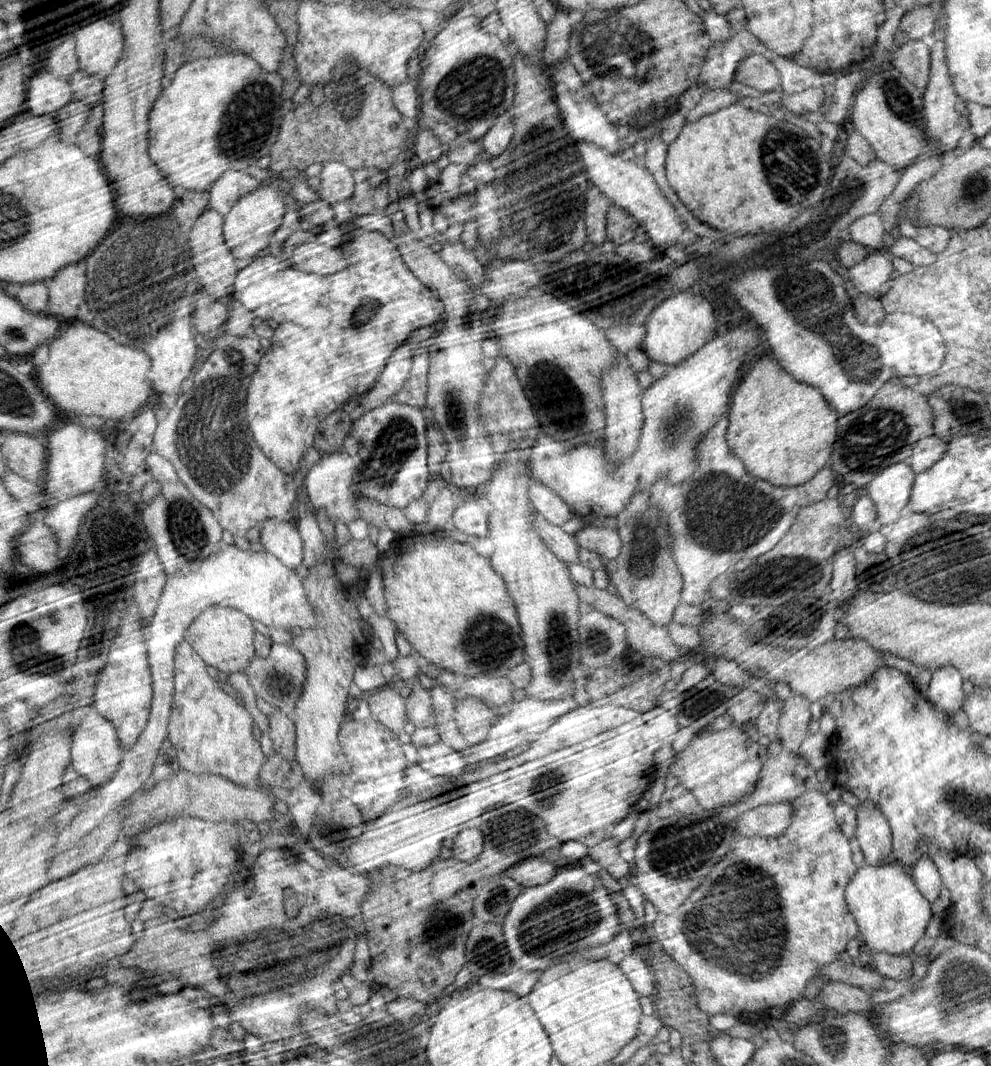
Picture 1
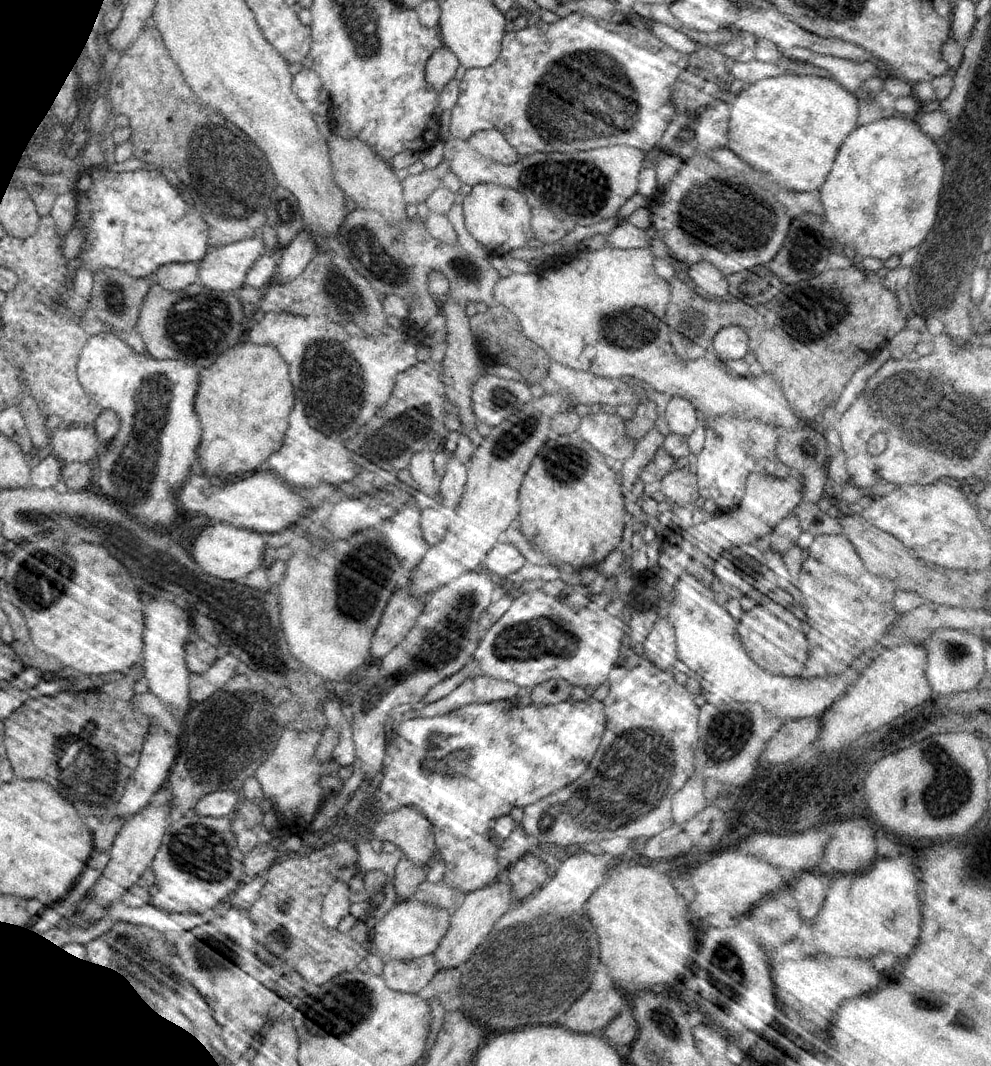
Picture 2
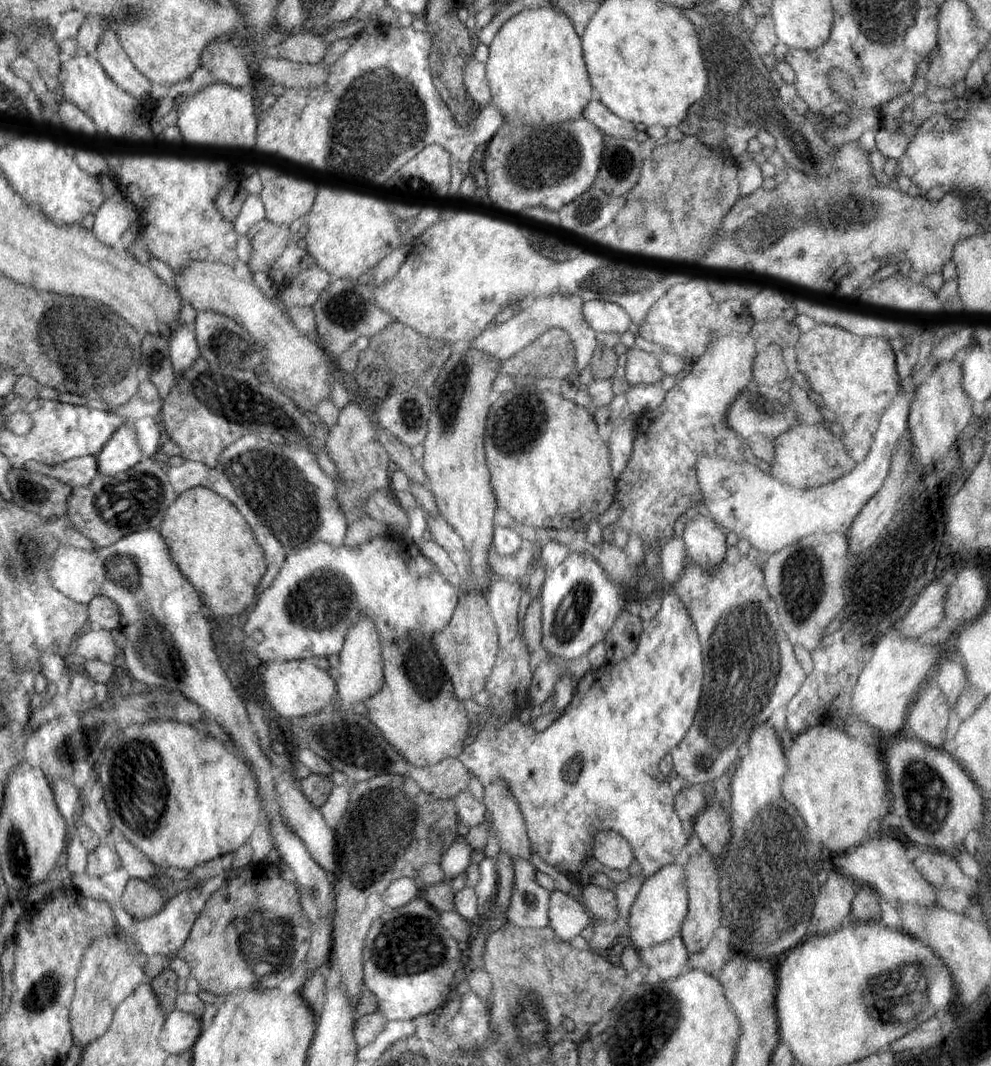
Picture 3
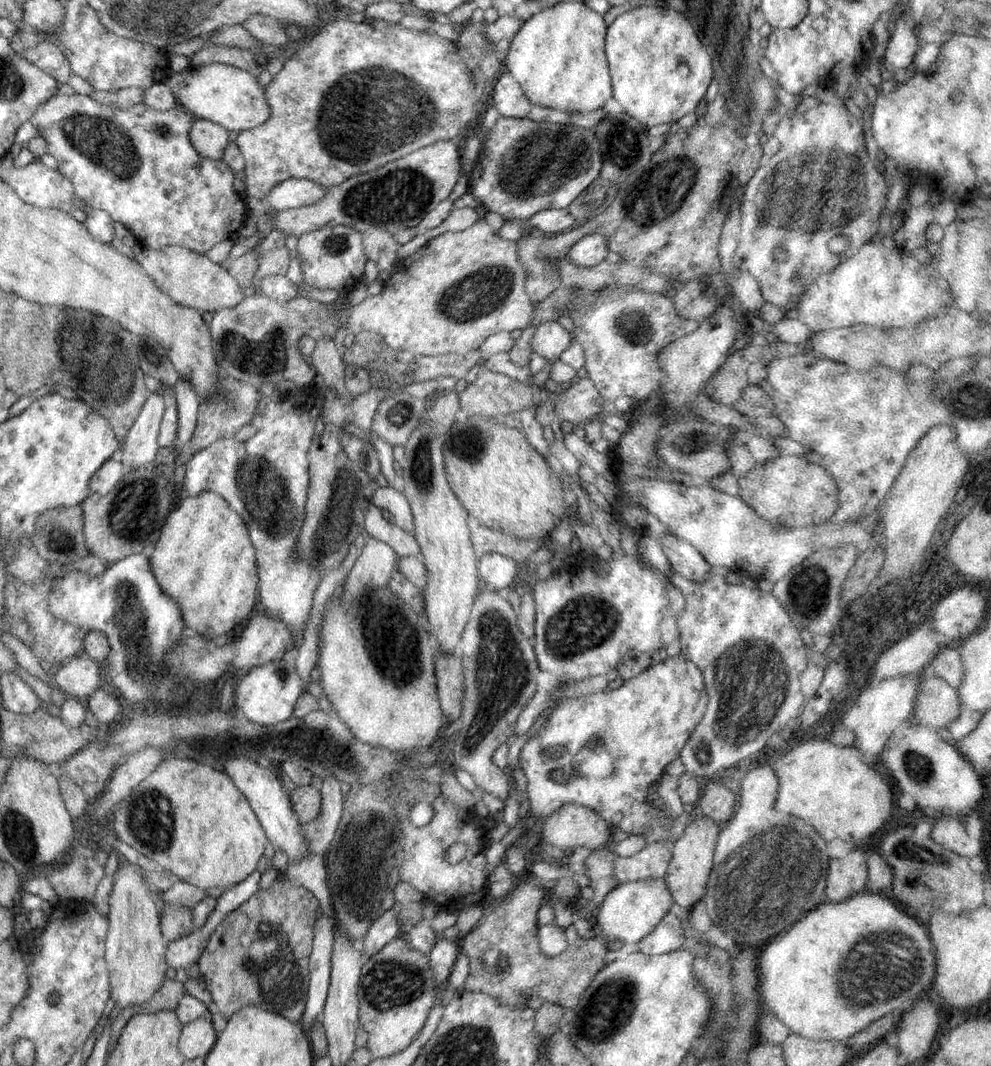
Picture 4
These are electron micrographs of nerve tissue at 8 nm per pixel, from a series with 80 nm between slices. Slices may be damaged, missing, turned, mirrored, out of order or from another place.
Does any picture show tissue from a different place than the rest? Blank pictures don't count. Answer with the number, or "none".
none

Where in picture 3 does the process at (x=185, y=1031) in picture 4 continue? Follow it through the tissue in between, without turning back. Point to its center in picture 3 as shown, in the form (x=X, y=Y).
(x=180, y=1033)

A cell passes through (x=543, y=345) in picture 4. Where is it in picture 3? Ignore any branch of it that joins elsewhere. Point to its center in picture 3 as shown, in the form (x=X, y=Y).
(x=607, y=317)

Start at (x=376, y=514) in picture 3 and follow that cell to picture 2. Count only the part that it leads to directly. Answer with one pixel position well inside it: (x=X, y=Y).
(x=421, y=466)

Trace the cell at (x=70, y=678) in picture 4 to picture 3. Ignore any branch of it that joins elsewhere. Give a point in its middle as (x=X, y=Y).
(x=97, y=644)

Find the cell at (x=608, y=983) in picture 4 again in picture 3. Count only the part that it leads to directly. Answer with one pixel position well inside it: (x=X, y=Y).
(x=670, y=1043)

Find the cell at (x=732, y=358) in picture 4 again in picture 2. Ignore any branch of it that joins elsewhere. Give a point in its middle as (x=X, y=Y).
(x=784, y=537)

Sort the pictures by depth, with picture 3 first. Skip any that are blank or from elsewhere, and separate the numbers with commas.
3, 1, 2, 4

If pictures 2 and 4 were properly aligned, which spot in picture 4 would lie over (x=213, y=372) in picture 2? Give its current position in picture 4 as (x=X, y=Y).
(x=167, y=546)

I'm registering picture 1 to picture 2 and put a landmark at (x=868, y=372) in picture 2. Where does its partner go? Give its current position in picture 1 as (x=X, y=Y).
(x=357, y=942)

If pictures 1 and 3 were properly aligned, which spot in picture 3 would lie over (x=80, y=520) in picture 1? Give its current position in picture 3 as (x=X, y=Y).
(x=902, y=613)

